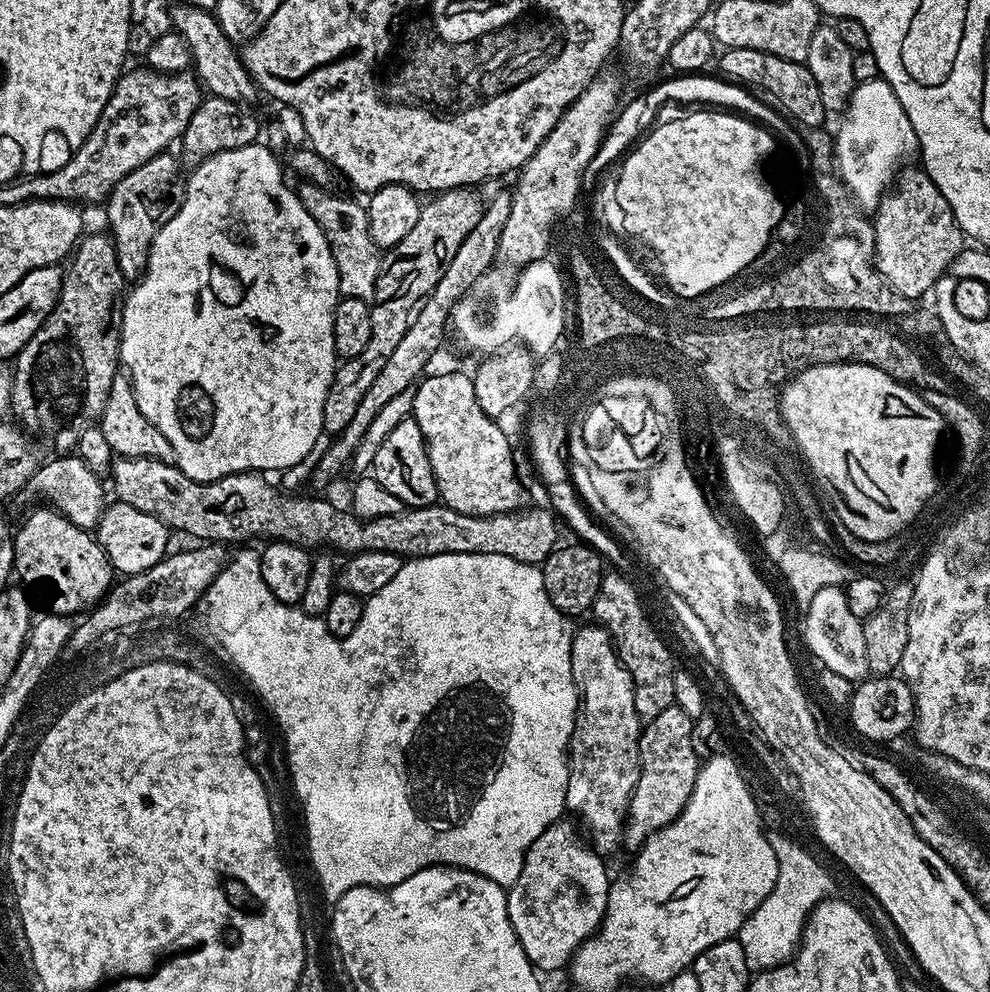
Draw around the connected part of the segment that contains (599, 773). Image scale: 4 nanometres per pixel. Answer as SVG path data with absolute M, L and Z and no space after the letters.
M589 622L585 628L577 627L572 633L570 662L580 698L580 709L576 714L572 742L568 746L568 785L564 807L569 813L576 812L575 819L592 831L591 843L596 851L608 858L611 857L611 852L622 848L621 840L628 803L632 801L632 795L638 786L642 721L638 718L638 710L634 710L632 679L624 663L620 661L620 655L616 653L612 635L606 629L595 622Z

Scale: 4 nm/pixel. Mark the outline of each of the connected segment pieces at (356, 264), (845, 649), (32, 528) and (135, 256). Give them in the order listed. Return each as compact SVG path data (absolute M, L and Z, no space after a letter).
M307 182L301 185L301 188L298 188L298 195L302 206L306 206L310 218L318 222L330 246L330 254L334 254L334 266L338 266L341 297L349 296L369 302L375 301L382 249L376 245L374 238L370 238L367 207L361 201L359 204L348 196L339 196L327 187Z
M826 586L814 595L805 612L808 613L804 616L804 640L809 650L821 660L821 665L853 682L865 679L869 671L864 625L858 617L850 614L847 591L843 587Z
M51 507L33 508L36 509L25 518L24 525L14 532L12 562L15 575L20 575L29 589L37 588L55 615L72 618L75 612L84 614L96 608L114 584L114 569L100 541L91 531L74 526L74 522Z
M161 154L150 158L150 162L142 162L138 170L130 170L118 186L108 195L108 224L113 244L117 250L118 266L125 281L132 282L144 275L148 268L148 259L154 238L184 201L185 177L180 176L180 164L172 154Z

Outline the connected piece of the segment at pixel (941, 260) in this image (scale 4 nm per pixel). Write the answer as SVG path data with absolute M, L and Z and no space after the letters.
M923 167L906 168L897 175L891 189L884 193L874 213L876 228L874 263L890 287L906 299L916 302L919 301L919 296L926 295L928 291L931 293L937 287L935 284L943 278L944 272L946 276L954 258L958 258L958 254L966 247L966 237L954 218L954 210L950 210L950 202L942 198L942 190L934 186L934 182Z

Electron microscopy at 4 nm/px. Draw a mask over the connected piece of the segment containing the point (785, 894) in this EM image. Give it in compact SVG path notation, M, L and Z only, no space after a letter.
M812 852L807 856L800 856L800 864L796 864L796 868L784 868L784 864L792 864L792 860L778 860L778 882L774 882L774 890L766 894L758 910L748 915L738 933L742 954L746 954L749 973L759 974L776 968L780 964L788 963L795 956L808 916L829 895L833 887L830 872L828 874L816 860L817 857Z

